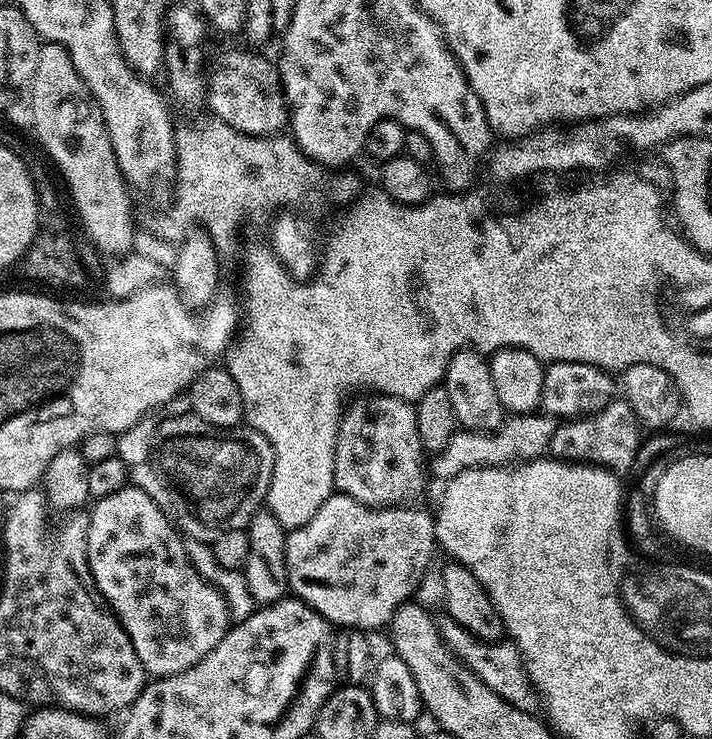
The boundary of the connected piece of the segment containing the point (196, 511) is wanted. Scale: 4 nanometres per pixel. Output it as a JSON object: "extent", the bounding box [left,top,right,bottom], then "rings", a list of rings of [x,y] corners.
{"extent":[150,414,275,542],"rings":[[[185,414],[155,426],[150,460],[174,498],[175,519],[183,535],[211,542],[230,530],[247,529],[254,513],[261,511],[275,451],[263,434],[249,426],[215,428],[202,418]]]}

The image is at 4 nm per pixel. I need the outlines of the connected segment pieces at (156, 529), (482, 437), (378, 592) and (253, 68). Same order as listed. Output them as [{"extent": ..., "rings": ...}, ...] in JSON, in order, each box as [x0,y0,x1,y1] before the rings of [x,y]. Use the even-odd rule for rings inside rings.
[{"extent":[87,486,230,678],"rings":[[[125,486],[113,493],[106,494],[105,497],[97,499],[91,505],[91,508],[92,512],[89,511],[87,513],[88,561],[90,562],[90,570],[94,574],[94,582],[98,586],[98,590],[104,595],[108,605],[112,607],[112,612],[118,618],[122,630],[126,630],[126,634],[134,646],[134,654],[138,654],[138,662],[142,662],[145,673],[152,678],[173,676],[179,672],[190,670],[190,666],[194,666],[202,658],[206,658],[206,654],[210,654],[210,650],[214,650],[214,646],[218,646],[218,642],[222,642],[222,638],[228,633],[230,617],[228,607],[226,606],[226,598],[211,582],[203,580],[198,574],[198,570],[194,570],[194,566],[184,549],[184,540],[178,531],[177,525],[160,509],[158,502],[154,502],[154,498],[150,498],[150,494],[146,494],[142,490],[131,486]]]},{"extent":[430,412,558,482],"rings":[[[527,412],[521,416],[512,414],[501,428],[493,432],[470,432],[457,430],[441,452],[435,453],[430,460],[430,472],[440,482],[453,480],[458,474],[475,468],[506,468],[514,464],[525,464],[528,460],[541,459],[548,452],[550,438],[554,438],[558,420],[555,416],[546,416],[543,412]]]},{"extent":[286,494,437,630],"rings":[[[333,494],[321,506],[316,514],[305,525],[291,529],[286,535],[286,570],[288,571],[288,586],[291,595],[297,600],[306,602],[320,616],[323,616],[329,624],[340,628],[358,628],[361,630],[373,630],[372,628],[383,629],[392,621],[392,616],[413,599],[416,587],[424,580],[428,572],[428,563],[432,560],[432,551],[437,551],[436,542],[436,521],[433,513],[420,506],[397,506],[395,508],[371,508],[362,502],[358,502],[349,496]]]},{"extent":[206,50,288,136],"rings":[[[252,50],[228,52],[206,80],[206,104],[215,119],[234,126],[242,134],[275,136],[288,124],[288,103],[280,81],[280,69],[266,57]]]}]

